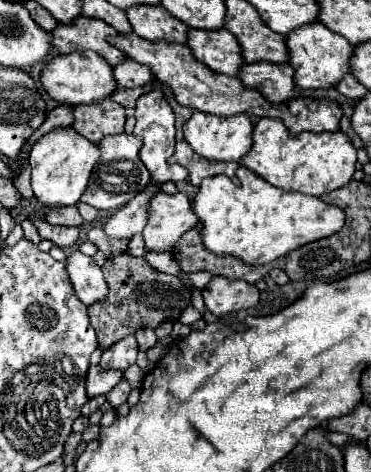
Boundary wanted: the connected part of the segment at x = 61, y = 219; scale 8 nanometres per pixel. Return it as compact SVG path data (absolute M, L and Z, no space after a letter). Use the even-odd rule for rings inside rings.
M60 207L60 209L50 209L46 215L46 221L52 225L66 225L66 227L80 227L84 221L78 215L78 207Z

